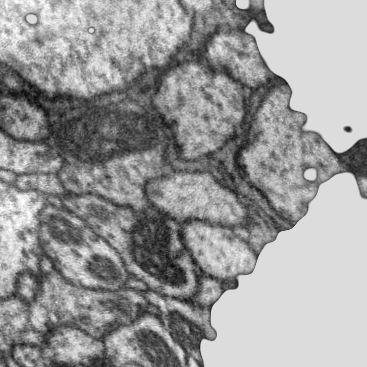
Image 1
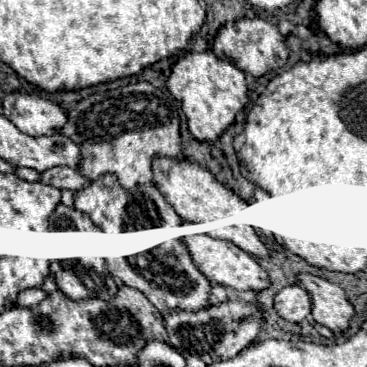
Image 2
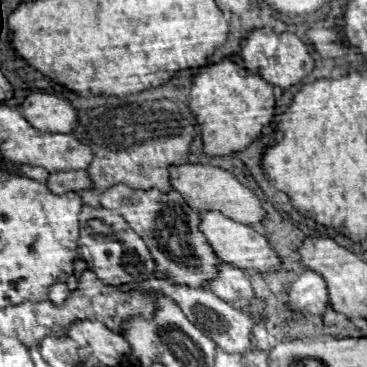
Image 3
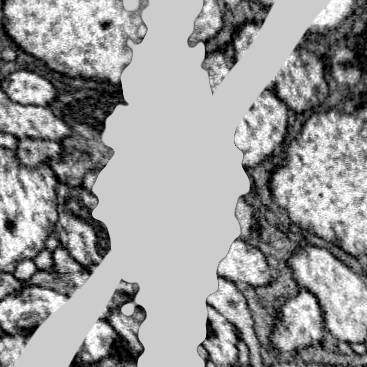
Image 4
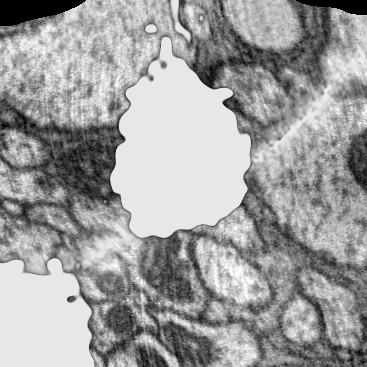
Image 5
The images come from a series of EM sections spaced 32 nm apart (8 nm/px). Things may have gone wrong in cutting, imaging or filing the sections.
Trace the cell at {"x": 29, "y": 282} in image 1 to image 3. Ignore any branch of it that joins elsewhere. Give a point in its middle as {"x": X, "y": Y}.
{"x": 59, "y": 293}

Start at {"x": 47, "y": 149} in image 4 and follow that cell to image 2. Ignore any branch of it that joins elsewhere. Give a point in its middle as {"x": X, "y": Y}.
{"x": 59, "y": 177}

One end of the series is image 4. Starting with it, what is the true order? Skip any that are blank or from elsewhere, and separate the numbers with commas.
4, 3, 1, 5, 2

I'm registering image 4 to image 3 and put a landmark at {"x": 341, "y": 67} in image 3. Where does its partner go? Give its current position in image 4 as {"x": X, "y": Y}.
{"x": 354, "y": 97}

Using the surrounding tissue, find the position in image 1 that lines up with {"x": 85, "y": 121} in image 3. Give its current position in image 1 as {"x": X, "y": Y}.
{"x": 54, "y": 127}

